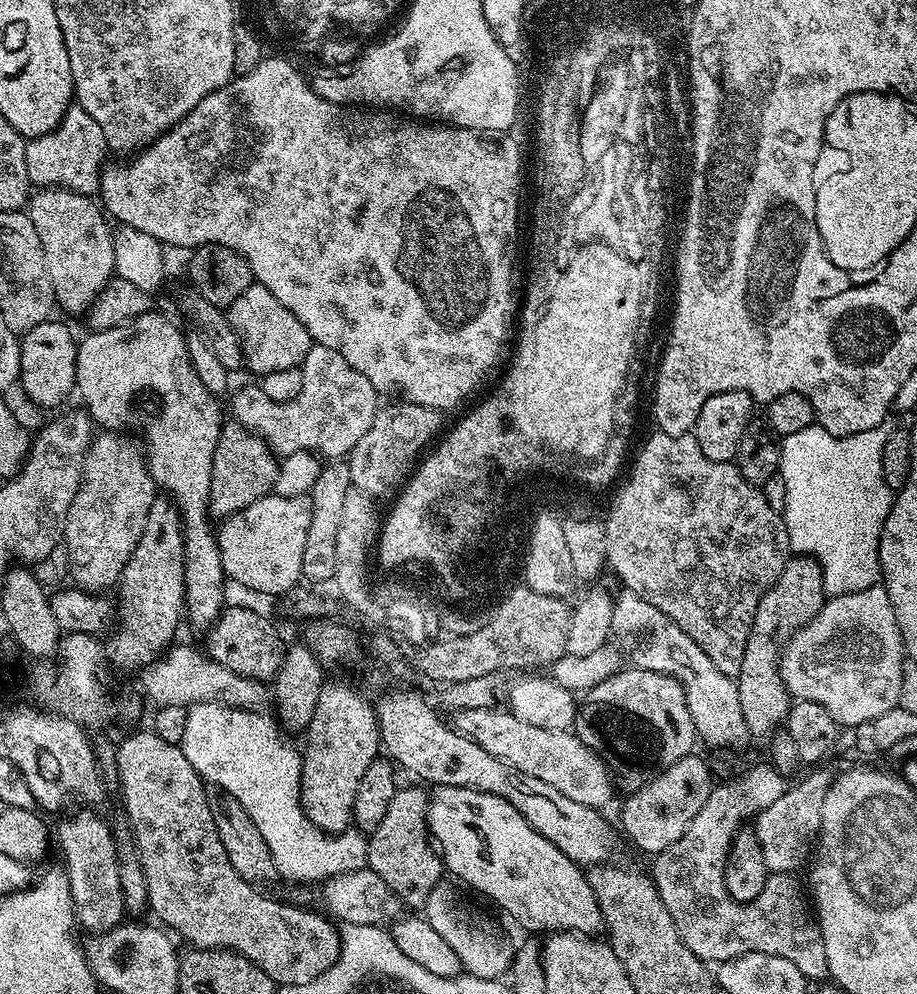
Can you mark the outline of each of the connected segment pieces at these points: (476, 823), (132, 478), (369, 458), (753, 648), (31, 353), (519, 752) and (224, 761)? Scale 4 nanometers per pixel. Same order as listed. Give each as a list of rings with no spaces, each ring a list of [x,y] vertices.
[[[435,785],[428,792],[428,830],[442,863],[461,885],[469,884],[488,900],[493,900],[508,916],[513,916],[528,934],[555,934],[558,932],[579,932],[596,934],[601,931],[600,907],[594,898],[585,869],[576,864],[554,842],[542,838],[530,822],[506,798],[486,794],[466,786]]]
[[[116,430],[101,431],[99,435],[93,439],[92,443],[88,445],[88,452],[84,455],[84,473],[80,479],[78,494],[74,494],[74,502],[70,502],[70,510],[66,514],[66,522],[64,523],[64,538],[62,544],[65,549],[68,547],[68,554],[66,550],[66,564],[67,567],[68,564],[72,567],[71,583],[75,585],[75,587],[83,588],[85,592],[100,594],[108,590],[104,588],[110,587],[111,584],[113,587],[113,585],[119,581],[122,570],[130,558],[130,554],[134,554],[134,546],[138,546],[138,538],[142,538],[142,530],[146,527],[146,514],[150,514],[150,506],[156,500],[157,495],[158,489],[156,483],[152,481],[152,475],[148,469],[148,462],[142,451],[141,445],[137,443],[131,435],[121,434]]]
[[[411,402],[399,403],[388,404],[385,408],[383,405],[377,411],[374,422],[370,422],[370,430],[358,438],[346,457],[352,486],[373,498],[386,495],[409,475],[418,457],[433,443],[432,435],[440,428],[441,413],[437,409]]]
[[[797,555],[778,574],[774,586],[762,594],[758,610],[754,610],[754,622],[750,638],[746,638],[746,654],[742,654],[742,670],[734,677],[738,686],[738,698],[742,702],[742,714],[746,717],[748,735],[753,741],[768,742],[787,721],[793,699],[788,695],[780,677],[780,654],[788,640],[818,610],[822,610],[826,599],[822,570],[811,556]]]
[[[56,318],[43,320],[34,330],[23,333],[20,340],[20,378],[19,387],[24,387],[24,392],[40,408],[59,409],[68,395],[73,395],[76,386],[76,350],[78,347],[77,337],[72,337],[72,332],[64,324],[59,324]]]
[[[500,706],[461,708],[453,716],[456,717],[451,718],[451,726],[478,742],[482,750],[487,750],[489,754],[494,754],[494,758],[514,766],[526,775],[554,786],[554,790],[566,794],[566,798],[573,802],[582,802],[582,806],[597,810],[611,802],[614,777],[608,765],[593,748],[577,738],[575,731],[542,730],[542,726],[530,726],[530,722],[522,722],[522,718]]]
[[[193,704],[188,708],[188,717],[186,718],[186,734],[182,734],[182,742],[179,744],[180,749],[186,754],[186,759],[190,761],[190,766],[194,766],[194,770],[200,776],[200,779],[207,782],[213,789],[221,788],[220,792],[225,796],[230,796],[239,802],[246,810],[246,814],[250,816],[252,822],[262,834],[263,841],[268,845],[270,854],[273,855],[274,866],[277,867],[277,874],[281,881],[293,880],[296,884],[312,884],[329,880],[331,876],[337,876],[343,872],[353,872],[359,868],[365,867],[368,863],[368,836],[359,830],[347,830],[345,832],[332,835],[321,830],[318,826],[314,826],[314,822],[310,822],[310,818],[306,818],[306,814],[300,805],[300,758],[301,753],[285,738],[278,729],[278,724],[271,715],[264,712],[247,712],[241,708],[227,708],[221,704]]]

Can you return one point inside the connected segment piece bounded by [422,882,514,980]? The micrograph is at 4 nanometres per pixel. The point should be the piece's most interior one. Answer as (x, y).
(480, 944)

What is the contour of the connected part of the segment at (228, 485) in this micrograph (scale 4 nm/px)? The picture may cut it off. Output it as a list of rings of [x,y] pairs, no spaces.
[[[228,422],[221,427],[218,446],[210,474],[208,510],[213,517],[232,516],[238,510],[258,502],[258,498],[273,491],[278,457],[261,436],[246,430],[241,424]]]

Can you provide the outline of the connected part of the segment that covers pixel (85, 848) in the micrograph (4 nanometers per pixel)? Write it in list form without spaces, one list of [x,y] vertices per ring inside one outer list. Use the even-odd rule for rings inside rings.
[[[95,811],[76,812],[69,820],[60,824],[60,852],[64,855],[62,867],[68,874],[70,882],[70,894],[72,895],[72,910],[77,925],[85,928],[85,933],[95,934],[98,932],[109,932],[122,923],[126,916],[124,907],[124,895],[120,886],[120,861],[118,851],[112,842],[112,834],[107,824],[95,816]]]

